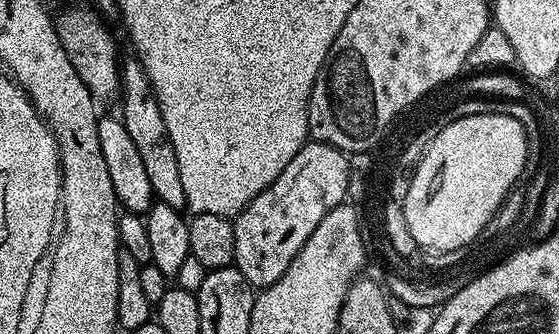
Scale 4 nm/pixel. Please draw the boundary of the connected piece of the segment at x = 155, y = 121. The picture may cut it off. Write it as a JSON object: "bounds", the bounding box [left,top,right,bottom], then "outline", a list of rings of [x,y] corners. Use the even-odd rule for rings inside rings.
{"bounds":[120,58,186,210],"outline":[[[137,58],[121,61],[121,93],[122,113],[120,119],[124,130],[128,130],[140,159],[144,162],[144,170],[148,170],[148,182],[152,182],[157,201],[179,210],[186,208],[184,186],[180,182],[180,162],[176,162],[176,150],[172,146],[172,138],[168,138],[168,126],[164,126],[164,114],[160,114],[160,102],[150,85],[141,62]]]}

